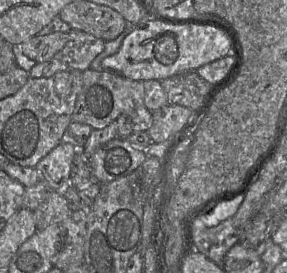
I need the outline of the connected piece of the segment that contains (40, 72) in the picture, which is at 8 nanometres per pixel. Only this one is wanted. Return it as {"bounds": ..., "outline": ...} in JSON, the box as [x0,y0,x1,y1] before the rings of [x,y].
{"bounds":[29,29,105,78],"outline":[[[71,29],[65,46],[50,60],[35,64],[29,71],[30,78],[51,77],[64,70],[85,71],[105,46],[103,39],[89,33]]]}

